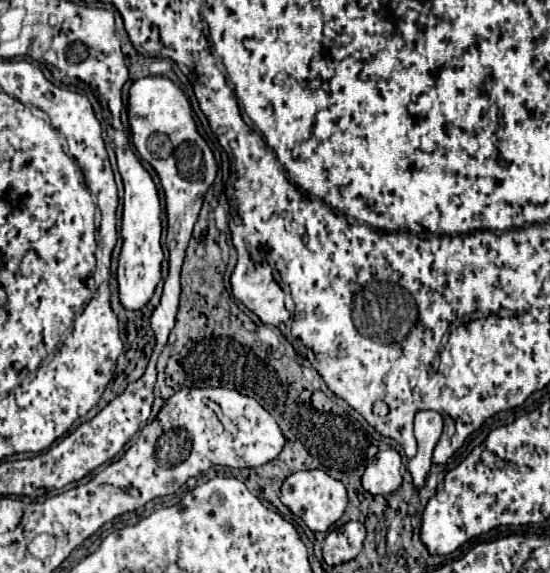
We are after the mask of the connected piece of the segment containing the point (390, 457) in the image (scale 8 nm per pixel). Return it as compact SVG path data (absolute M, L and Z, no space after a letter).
M389 448L377 452L369 460L365 474L361 478L363 488L369 494L391 494L401 486L401 456L397 450Z

